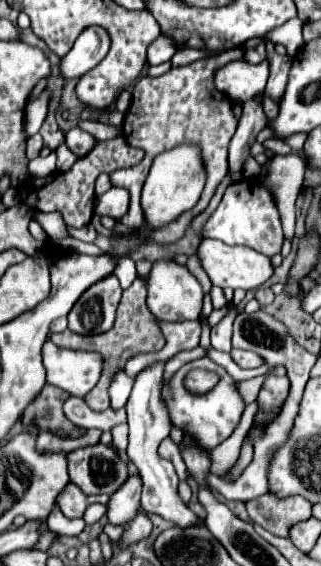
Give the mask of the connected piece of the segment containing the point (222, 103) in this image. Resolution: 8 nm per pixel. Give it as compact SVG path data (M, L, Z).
M241 47L223 51L223 53L209 57L209 59L193 61L193 63L183 65L183 67L175 67L175 69L167 71L165 75L155 77L155 79L141 77L133 85L133 99L131 99L129 111L125 115L125 121L123 121L123 137L127 139L127 143L131 147L143 149L145 157L139 165L129 167L129 169L119 169L111 175L113 185L125 187L131 193L129 211L121 219L123 225L135 225L139 229L145 227L145 213L141 213L141 189L143 189L145 177L149 173L149 167L159 153L169 151L181 143L191 143L191 145L201 147L207 183L205 183L205 189L201 193L201 201L197 201L197 205L193 209L189 209L189 213L183 213L181 217L177 217L177 221L171 221L169 225L165 225L161 229L151 229L149 231L151 237L159 243L179 241L183 237L189 221L209 205L219 183L227 175L227 145L229 145L229 141L237 129L235 105L229 97L219 93L219 89L213 85L213 81L215 81L217 69L225 67L229 61L239 61L239 59L243 61L243 49Z

